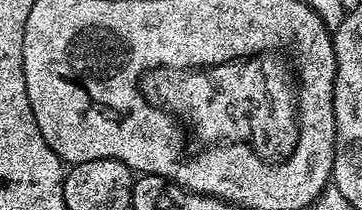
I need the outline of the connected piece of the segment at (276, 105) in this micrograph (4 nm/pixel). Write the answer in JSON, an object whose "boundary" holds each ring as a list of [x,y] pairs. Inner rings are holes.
{"boundary":[[[295,41],[251,49],[251,53],[235,53],[235,57],[207,61],[207,65],[167,65],[167,61],[159,61],[159,65],[139,69],[135,93],[139,93],[139,101],[147,109],[163,113],[179,129],[179,153],[183,153],[183,161],[195,161],[195,157],[215,153],[215,149],[247,149],[267,169],[279,169],[279,165],[287,165],[299,153],[299,137],[303,137],[303,69],[299,69]]]}

